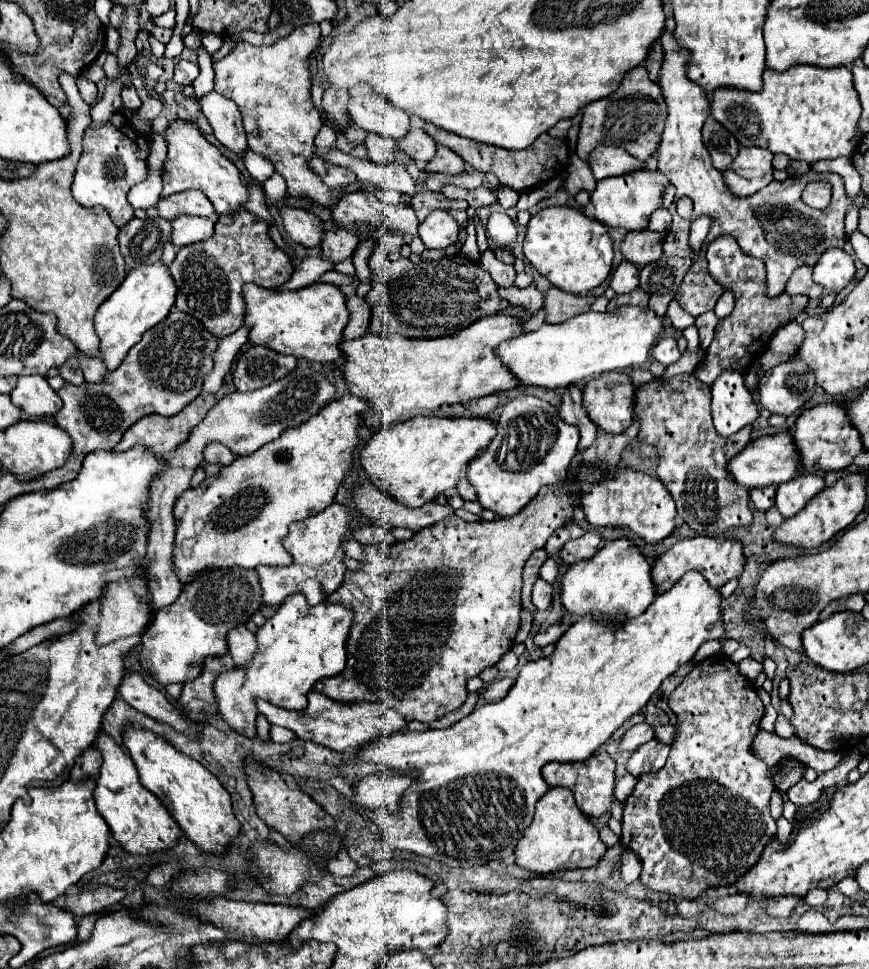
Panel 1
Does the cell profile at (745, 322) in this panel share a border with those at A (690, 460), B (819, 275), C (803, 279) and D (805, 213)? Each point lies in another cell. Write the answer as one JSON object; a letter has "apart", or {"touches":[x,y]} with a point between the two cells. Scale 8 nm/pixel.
{"A":{"touches":[700,380]},"B":"apart","C":{"touches":[799,294]},"D":{"touches":[746,255]}}

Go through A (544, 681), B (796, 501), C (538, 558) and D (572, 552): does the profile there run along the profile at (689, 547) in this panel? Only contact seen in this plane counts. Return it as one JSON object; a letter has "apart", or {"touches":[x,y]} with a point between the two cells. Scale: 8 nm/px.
{"A":{"touches":[684,574]},"B":"apart","C":"apart","D":"apart"}

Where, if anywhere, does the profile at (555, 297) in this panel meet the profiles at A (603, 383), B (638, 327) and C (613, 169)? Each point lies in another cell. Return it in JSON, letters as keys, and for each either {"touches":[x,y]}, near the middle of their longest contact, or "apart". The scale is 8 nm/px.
{"A":"apart","B":{"touches":[567,319]},"C":"apart"}

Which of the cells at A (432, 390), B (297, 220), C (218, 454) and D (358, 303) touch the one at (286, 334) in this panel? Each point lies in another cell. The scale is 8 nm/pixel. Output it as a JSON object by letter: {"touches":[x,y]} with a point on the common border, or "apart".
{"A":{"touches":[341,349]},"B":"apart","C":"apart","D":{"touches":[348,320]}}

